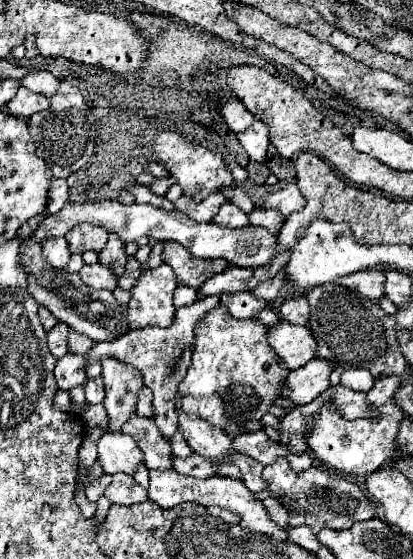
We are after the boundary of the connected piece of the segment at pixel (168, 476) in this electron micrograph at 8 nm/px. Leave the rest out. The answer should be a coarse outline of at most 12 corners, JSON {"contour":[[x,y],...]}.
{"contour":[[150,471],[162,509],[192,501],[236,511],[248,531],[288,541],[240,479]]}

